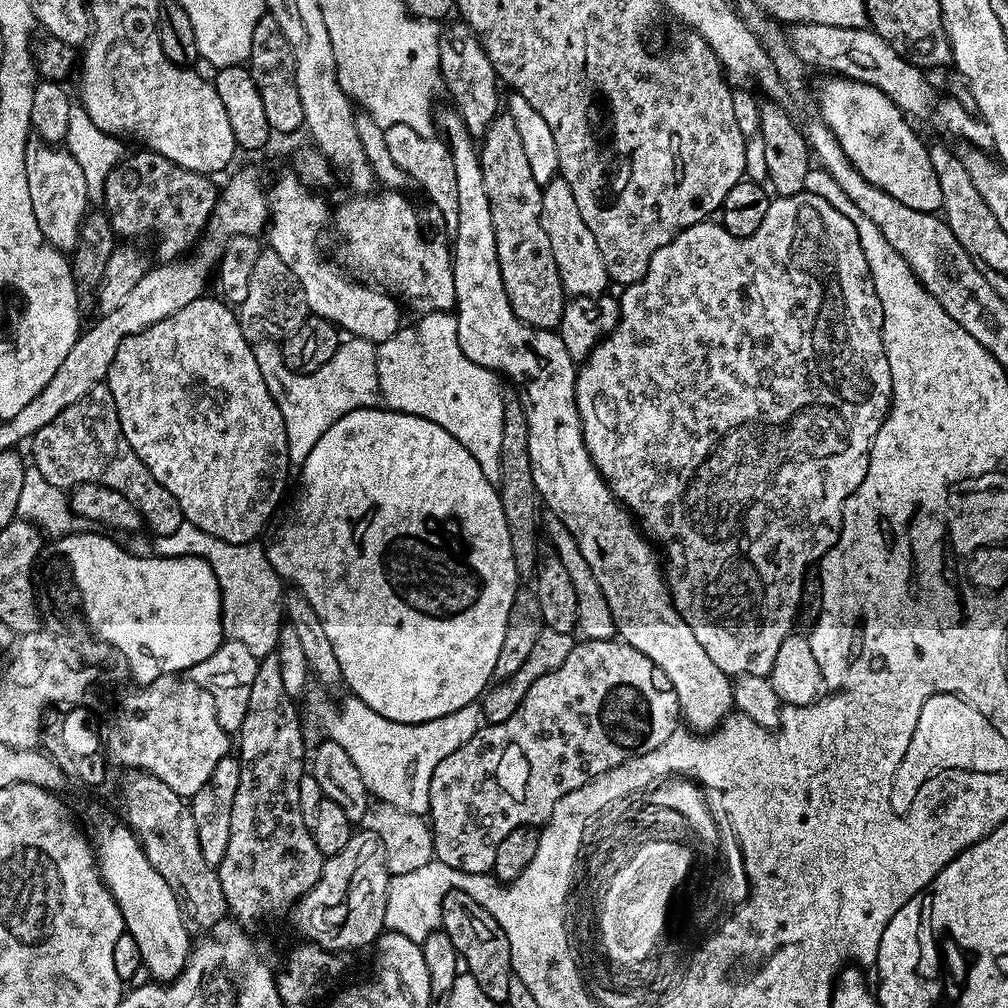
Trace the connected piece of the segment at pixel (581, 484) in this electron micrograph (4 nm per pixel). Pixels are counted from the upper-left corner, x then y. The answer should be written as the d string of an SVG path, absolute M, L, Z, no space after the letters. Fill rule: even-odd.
M454 110L439 113L438 128L454 158L454 178L458 181L458 226L454 229L456 244L454 240L451 245L458 346L462 346L462 354L466 354L470 362L490 368L505 377L508 375L513 380L509 381L518 389L526 410L526 422L530 430L530 470L534 470L537 497L542 501L543 507L559 518L566 530L570 530L570 534L574 534L574 542L578 542L582 558L586 558L590 570L594 570L594 578L598 578L598 586L602 586L602 594L606 594L610 614L614 614L616 636L634 646L634 650L642 650L642 654L646 654L646 658L650 658L650 662L654 662L654 666L658 666L658 670L662 670L662 674L670 678L670 686L674 686L678 694L683 723L693 733L711 733L719 729L724 717L733 711L732 680L725 672L718 670L718 666L710 662L706 650L698 646L694 630L686 626L672 604L666 572L653 541L644 535L632 513L609 490L586 450L582 422L576 405L577 361L566 354L566 346L562 346L560 335L547 328L532 328L529 324L524 324L514 314L506 298L498 266L494 218L490 218L490 198L486 198L486 182L482 179L477 141L466 130L466 122L462 122L462 118Z

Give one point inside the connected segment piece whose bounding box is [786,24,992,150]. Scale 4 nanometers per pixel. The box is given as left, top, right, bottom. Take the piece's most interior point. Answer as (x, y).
(860, 54)

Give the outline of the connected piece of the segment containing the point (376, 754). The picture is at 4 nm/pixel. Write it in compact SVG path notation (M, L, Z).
M345 695L345 700L335 708L326 697L320 696L308 704L308 712L303 713L302 720L309 729L317 732L317 737L338 742L346 754L358 766L358 774L362 774L362 782L366 782L369 793L379 803L398 806L407 812L427 813L430 806L430 778L434 778L434 770L438 770L438 762L442 758L450 758L458 746L470 742L474 734L478 734L480 728L485 727L484 712L479 703L462 706L462 710L454 710L454 714L446 714L442 718L434 718L430 722L421 724L399 724L390 718L382 718L378 710L370 710L366 702L362 702L356 696Z

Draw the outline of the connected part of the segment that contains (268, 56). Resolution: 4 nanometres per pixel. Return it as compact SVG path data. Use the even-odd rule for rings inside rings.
M265 14L258 26L254 26L254 38L246 64L258 86L258 94L262 94L266 122L273 133L301 131L304 115L302 98L298 98L298 82L294 78L294 54L290 50L290 42L286 42L286 34L282 34L282 26L278 26L272 16Z

